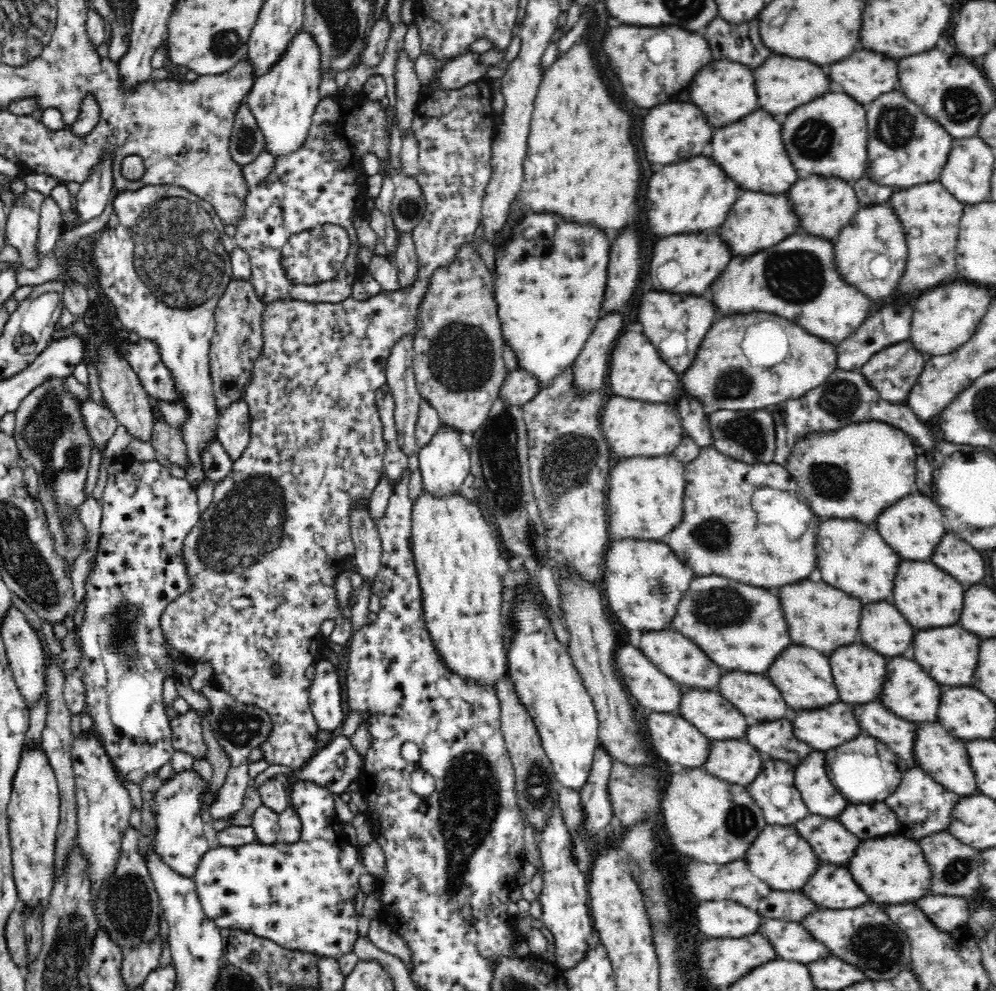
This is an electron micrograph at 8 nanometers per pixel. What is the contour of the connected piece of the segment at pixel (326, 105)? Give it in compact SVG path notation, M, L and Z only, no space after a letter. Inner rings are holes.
M342 90L342 92L322 98L313 111L314 114L311 116L304 142L297 149L289 153L280 153L274 157L270 172L257 185L248 188L241 204L241 213L237 216L234 242L249 256L252 267L250 282L263 303L284 300L284 298L295 298L295 300L304 300L309 303L340 303L351 298L352 288L360 280L363 271L360 269L360 257L358 257L360 241L358 241L356 235L358 232L354 226L356 216L362 216L366 212L366 208L364 208L366 196L360 196L360 194L367 194L367 177L362 167L362 158L364 158L364 154L370 152L370 154L378 156L381 168L392 169L388 151L390 133L385 126L385 109L381 100L373 100L370 95L364 94L364 92L362 94L354 92L352 96L348 96ZM326 223L338 224L348 231L350 250L342 270L326 283L292 284L284 276L284 271L280 266L282 245L292 234Z

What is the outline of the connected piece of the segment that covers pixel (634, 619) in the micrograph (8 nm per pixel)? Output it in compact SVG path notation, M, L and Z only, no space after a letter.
M620 539L610 542L606 551L604 570L601 587L606 590L606 602L614 610L616 618L628 628L628 630L662 630L670 626L670 622L676 616L676 608L680 600L684 598L684 592L690 590L690 584L694 580L694 570L676 555L669 544L662 544L662 541L644 539Z

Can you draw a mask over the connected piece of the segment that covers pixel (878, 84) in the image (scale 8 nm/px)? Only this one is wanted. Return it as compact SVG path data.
M860 50L830 66L832 80L840 82L844 90L858 102L866 104L886 94L898 84L898 60L882 52Z

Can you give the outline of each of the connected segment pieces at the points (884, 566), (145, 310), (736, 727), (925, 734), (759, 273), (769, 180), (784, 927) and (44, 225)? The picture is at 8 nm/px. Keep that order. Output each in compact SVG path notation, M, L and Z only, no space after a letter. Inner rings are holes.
M821 516L818 560L822 576L828 584L834 584L834 588L842 588L844 592L860 598L864 604L888 600L894 592L900 558L880 536L876 524L850 524L850 520Z
M142 185L137 189L119 191L107 224L91 241L91 252L94 252L91 258L99 272L98 282L118 315L118 326L122 332L136 332L140 340L149 340L157 346L162 365L170 371L177 402L188 408L188 420L179 430L186 445L185 479L194 489L200 488L200 484L206 480L202 454L217 441L216 428L220 416L210 375L209 352L215 334L214 312L218 300L234 280L231 254L235 247L232 238L224 230L225 225L209 202L184 187Z
M690 690L684 694L680 714L702 734L714 740L740 740L746 736L746 716L720 692Z
M920 724L918 764L930 777L934 776L933 780L942 784L942 787L946 788L948 792L954 792L962 798L980 794L974 770L970 766L970 758L966 752L966 744L962 740L950 736L940 724Z
M818 235L790 236L781 243L762 249L762 252L756 252L748 258L736 256L728 264L726 272L722 272L722 276L717 278L711 286L714 286L716 290L714 303L718 307L720 316L735 312L771 312L787 320L796 321L808 332L832 341L836 343L836 346L862 326L862 323L868 319L873 303L868 295L842 277L842 272L838 271L833 242Z
M756 110L740 122L718 128L714 132L712 146L714 160L718 160L722 168L726 168L726 172L730 172L730 176L746 190L786 192L798 180L798 170L792 166L782 142L782 124L766 110Z
M766 920L760 928L774 940L774 948L778 948L778 956L784 960L798 960L802 964L810 964L822 958L830 958L830 950L816 940L802 924L782 922L782 920Z
M52 195L45 197L41 206L40 230L38 234L38 245L40 253L45 256L49 255L54 244L61 236L61 222L63 210L58 203L52 198Z

